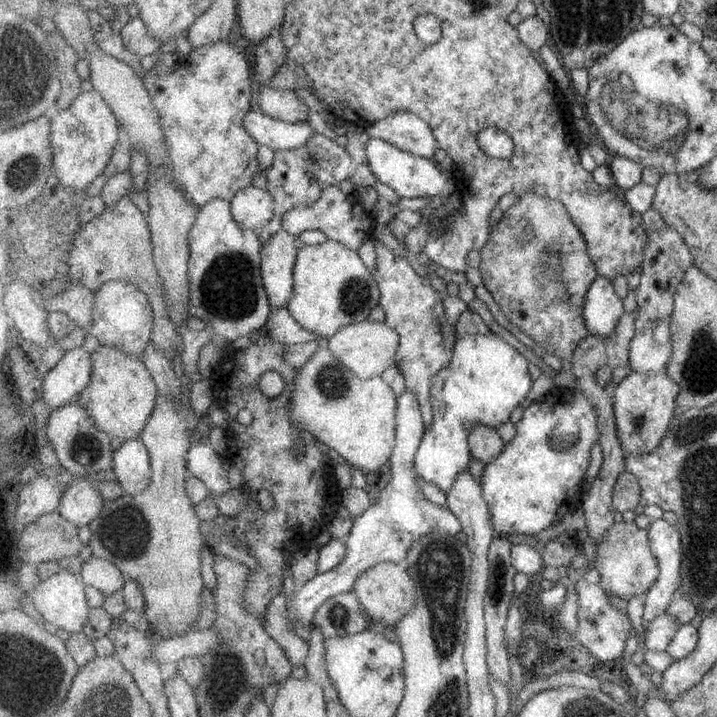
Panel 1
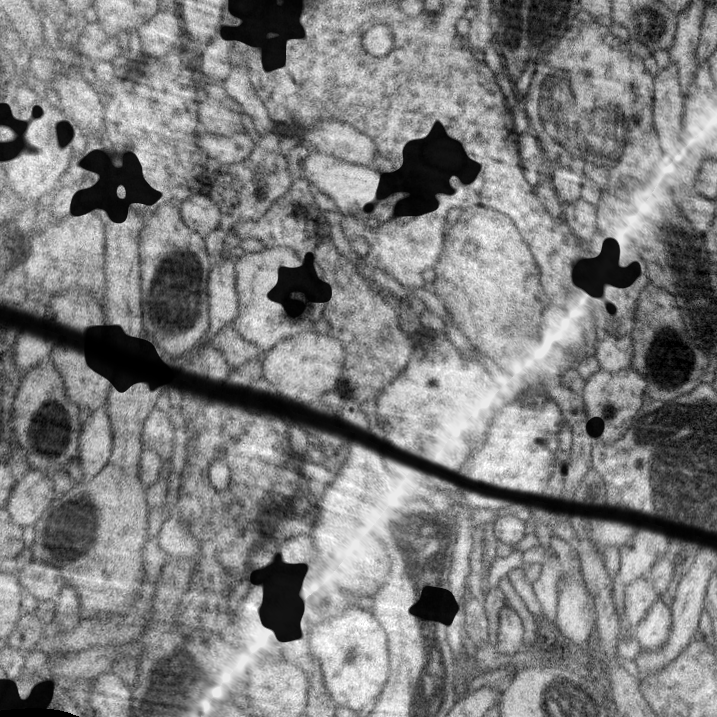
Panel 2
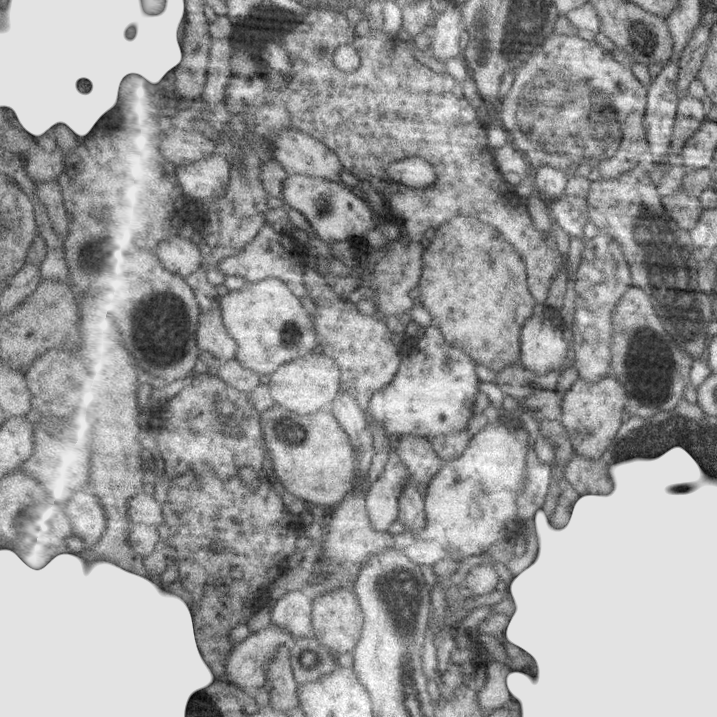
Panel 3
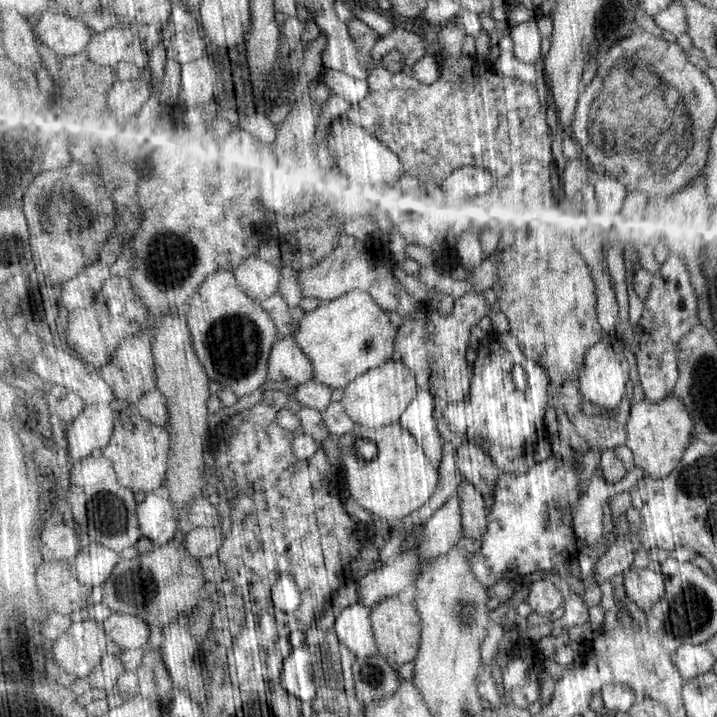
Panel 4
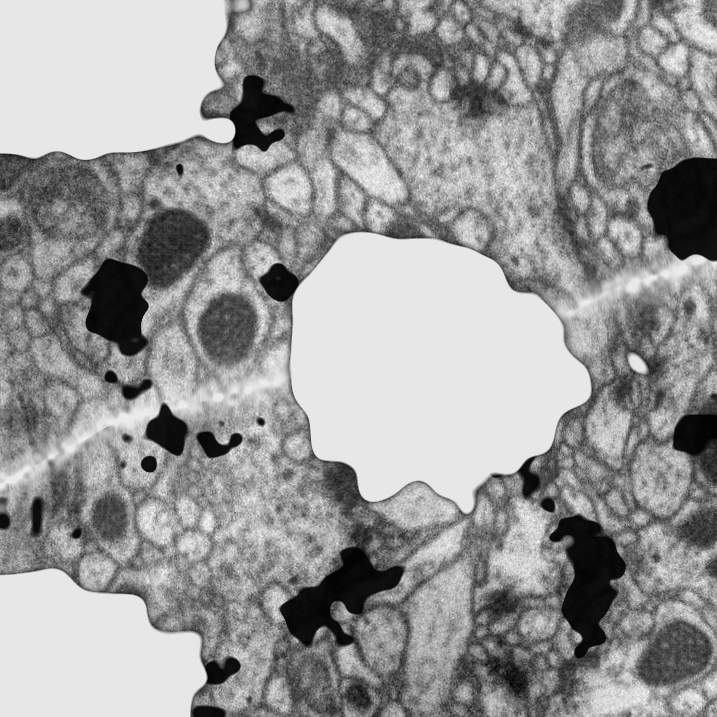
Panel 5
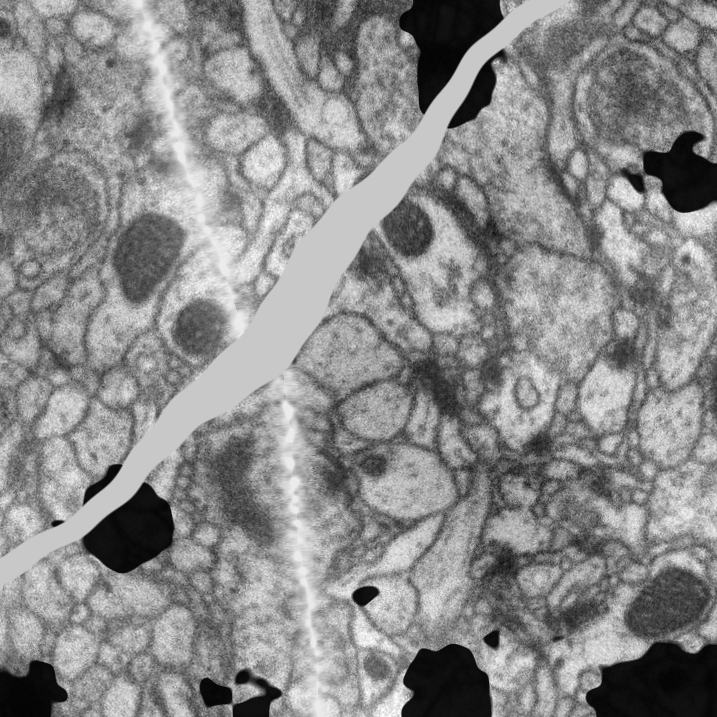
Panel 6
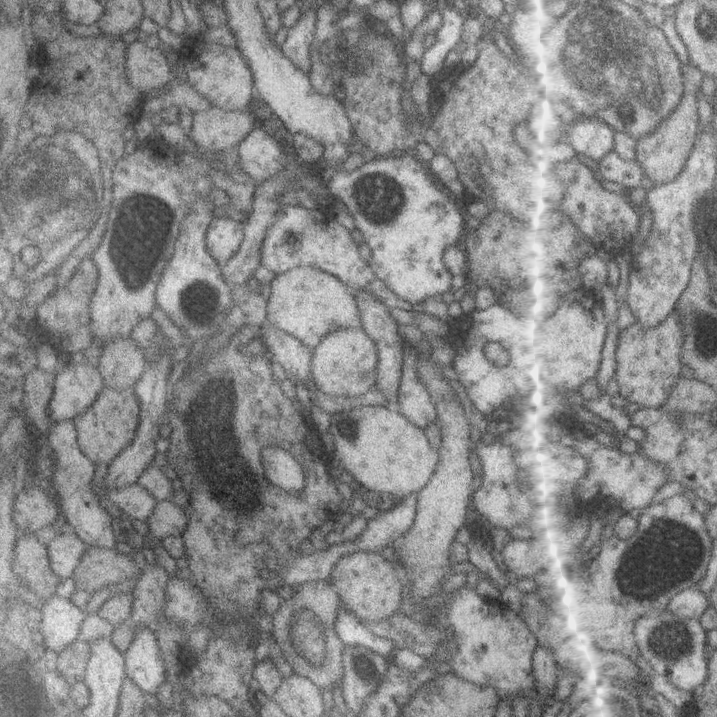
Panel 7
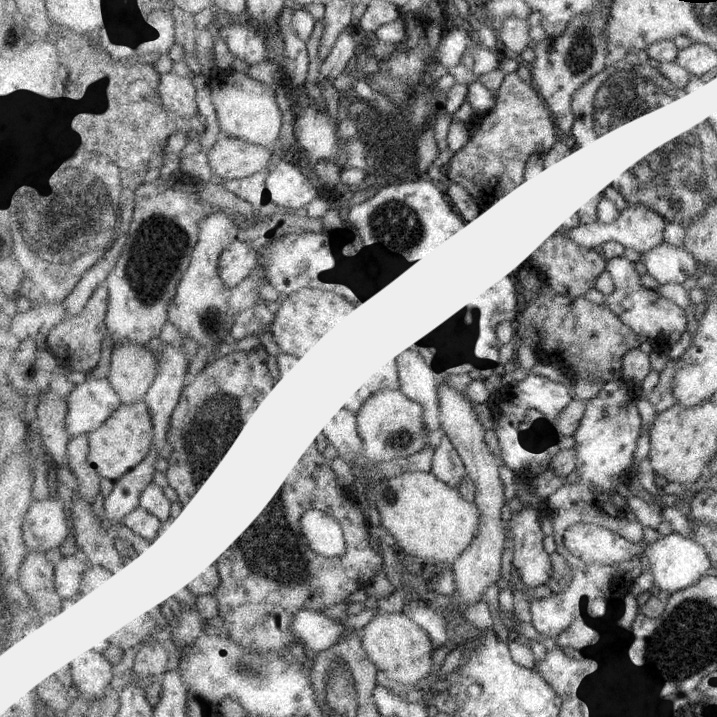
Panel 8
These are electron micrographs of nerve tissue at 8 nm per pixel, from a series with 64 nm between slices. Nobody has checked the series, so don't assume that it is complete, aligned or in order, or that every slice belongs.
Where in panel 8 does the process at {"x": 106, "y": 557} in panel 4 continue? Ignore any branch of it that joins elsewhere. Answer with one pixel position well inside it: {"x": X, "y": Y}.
{"x": 69, "y": 572}

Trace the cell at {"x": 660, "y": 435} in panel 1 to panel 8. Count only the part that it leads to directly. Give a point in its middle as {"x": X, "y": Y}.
{"x": 685, "y": 439}

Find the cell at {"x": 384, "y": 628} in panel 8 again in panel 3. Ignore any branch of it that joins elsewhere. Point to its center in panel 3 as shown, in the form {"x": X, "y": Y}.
{"x": 338, "y": 619}

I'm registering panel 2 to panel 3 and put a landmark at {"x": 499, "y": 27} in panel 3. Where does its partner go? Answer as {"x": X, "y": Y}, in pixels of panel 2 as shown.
{"x": 528, "y": 8}

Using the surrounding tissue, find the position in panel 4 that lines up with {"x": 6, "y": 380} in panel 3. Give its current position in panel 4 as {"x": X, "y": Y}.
{"x": 83, "y": 369}

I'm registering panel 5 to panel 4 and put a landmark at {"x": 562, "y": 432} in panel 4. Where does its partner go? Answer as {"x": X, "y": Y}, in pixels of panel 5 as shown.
{"x": 571, "y": 471}

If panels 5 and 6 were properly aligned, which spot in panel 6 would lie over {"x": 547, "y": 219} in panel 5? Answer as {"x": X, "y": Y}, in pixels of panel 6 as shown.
{"x": 546, "y": 182}

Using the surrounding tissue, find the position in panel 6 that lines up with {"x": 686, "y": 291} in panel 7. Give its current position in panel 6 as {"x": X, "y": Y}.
{"x": 714, "y": 346}

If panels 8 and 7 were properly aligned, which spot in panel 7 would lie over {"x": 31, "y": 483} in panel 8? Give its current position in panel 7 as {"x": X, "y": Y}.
{"x": 22, "y": 463}

